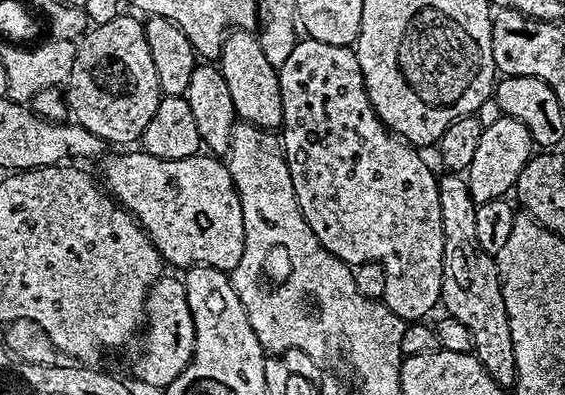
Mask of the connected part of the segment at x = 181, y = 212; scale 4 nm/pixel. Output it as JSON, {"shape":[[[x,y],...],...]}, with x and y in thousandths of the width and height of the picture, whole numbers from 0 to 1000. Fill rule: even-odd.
{"shape":[[[225,377],[219,392],[191,390],[181,405],[179,463],[211,522],[221,527],[246,562],[253,587],[267,605],[297,668],[319,681],[345,673],[373,673],[407,691],[428,651],[434,610],[434,570],[428,565],[428,524],[404,415],[372,387],[354,387],[326,403],[271,397],[251,377]]]}

